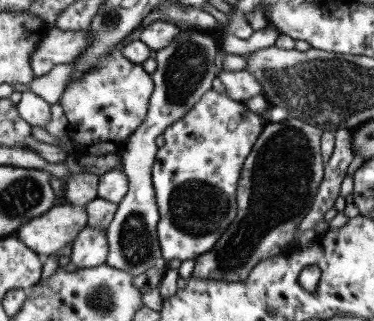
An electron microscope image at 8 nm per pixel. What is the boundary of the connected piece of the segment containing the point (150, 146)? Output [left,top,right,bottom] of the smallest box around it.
[106,29,217,277]

